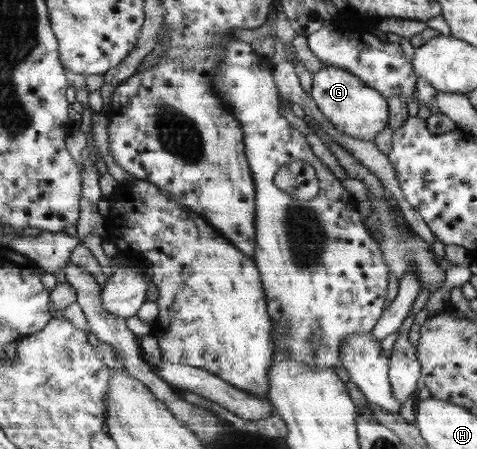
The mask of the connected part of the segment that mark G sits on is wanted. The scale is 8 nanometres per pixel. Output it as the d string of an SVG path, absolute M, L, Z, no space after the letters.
M327 66L312 76L310 95L336 129L365 141L372 141L380 131L386 129L390 113L387 110L386 100L375 92L375 89L367 87L367 83L362 79L335 66Z

